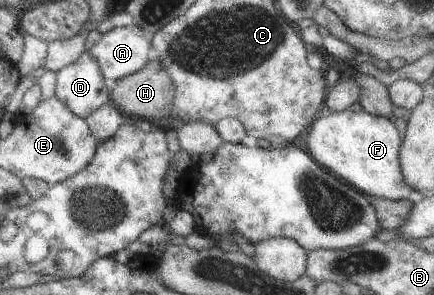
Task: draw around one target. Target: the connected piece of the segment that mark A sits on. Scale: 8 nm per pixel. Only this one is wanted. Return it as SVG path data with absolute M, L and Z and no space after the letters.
M136 24L112 28L91 49L105 86L111 90L119 79L142 69L153 57L151 35Z

